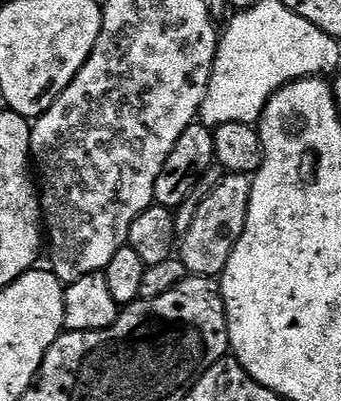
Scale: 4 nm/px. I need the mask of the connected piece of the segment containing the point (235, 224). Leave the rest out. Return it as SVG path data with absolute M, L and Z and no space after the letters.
M227 174L214 189L200 197L194 222L179 244L179 259L188 275L220 277L245 229L252 189L250 177Z

